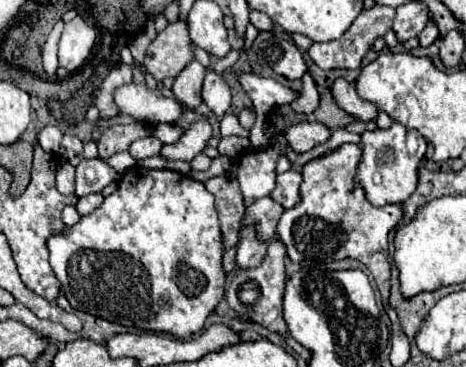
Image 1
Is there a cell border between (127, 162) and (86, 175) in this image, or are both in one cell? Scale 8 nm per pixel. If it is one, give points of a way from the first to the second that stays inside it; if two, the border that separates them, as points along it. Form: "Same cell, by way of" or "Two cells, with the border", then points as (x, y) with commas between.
Two cells, with the border (106, 160), (109, 166), (112, 166), (115, 170), (117, 170), (117, 172), (122, 173)

